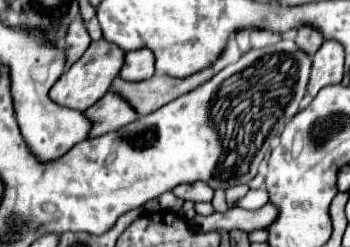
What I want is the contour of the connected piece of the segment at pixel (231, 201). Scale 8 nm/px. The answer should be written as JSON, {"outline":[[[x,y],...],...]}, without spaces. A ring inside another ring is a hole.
{"outline":[[[235,186],[235,188],[229,188],[225,194],[227,194],[227,206],[229,208],[235,208],[235,204],[241,200],[241,196],[245,196],[249,192],[249,186]]]}

